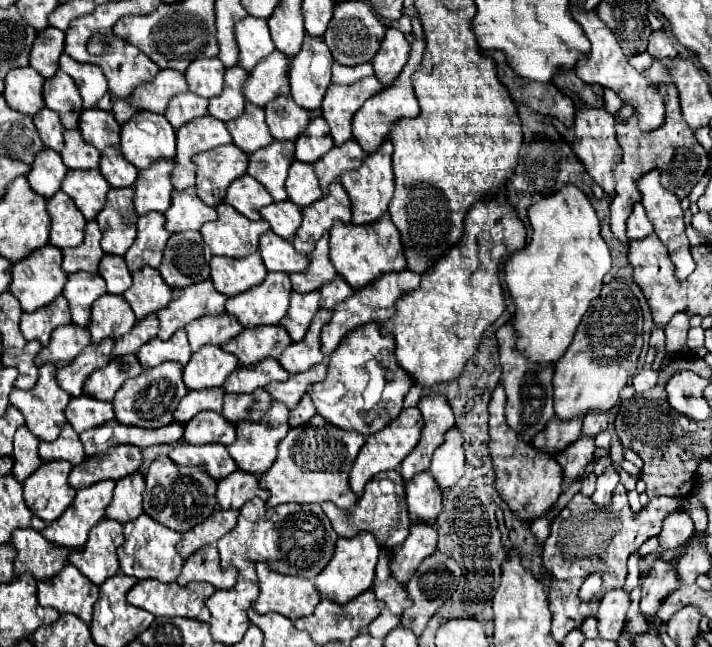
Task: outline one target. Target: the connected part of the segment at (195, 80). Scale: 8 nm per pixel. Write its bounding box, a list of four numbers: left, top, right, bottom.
[186,58,224,98]

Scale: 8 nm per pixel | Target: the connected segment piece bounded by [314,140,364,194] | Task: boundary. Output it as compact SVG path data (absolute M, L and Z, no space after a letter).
M346 142L342 146L334 146L328 154L324 154L316 164L314 172L320 180L320 188L326 194L330 190L332 182L338 182L342 172L350 172L358 166L362 166L364 152L358 146L358 142Z

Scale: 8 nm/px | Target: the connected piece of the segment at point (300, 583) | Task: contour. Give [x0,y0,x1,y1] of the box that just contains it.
[252,564,320,622]

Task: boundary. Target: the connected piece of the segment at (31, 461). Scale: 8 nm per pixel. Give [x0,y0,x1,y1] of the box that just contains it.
[14,428,42,482]

